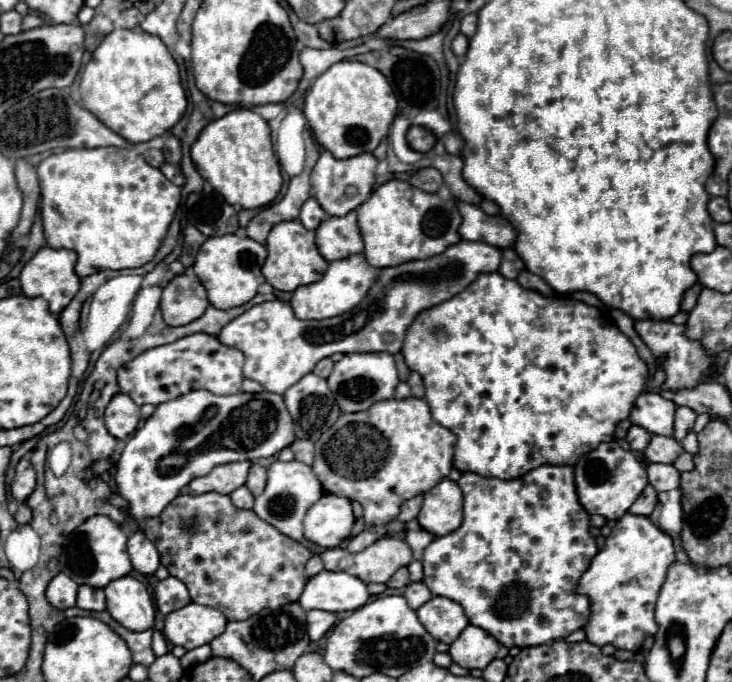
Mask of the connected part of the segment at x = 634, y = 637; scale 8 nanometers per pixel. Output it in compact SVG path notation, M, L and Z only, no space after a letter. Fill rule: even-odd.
M624 514L574 588L576 594L590 600L590 618L584 626L586 640L596 646L612 644L616 650L630 650L634 654L646 652L658 630L654 604L666 580L666 570L674 560L672 538L666 532L646 516Z

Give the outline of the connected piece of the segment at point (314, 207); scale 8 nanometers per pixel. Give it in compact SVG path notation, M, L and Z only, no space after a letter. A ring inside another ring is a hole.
M308 198L302 208L300 208L300 216L298 220L302 222L304 228L308 230L316 230L320 226L320 222L324 222L328 218L328 214L322 210L322 206L316 202L316 198Z

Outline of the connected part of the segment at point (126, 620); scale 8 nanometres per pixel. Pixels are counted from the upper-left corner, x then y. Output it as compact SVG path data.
M132 576L112 580L106 588L108 612L114 620L134 632L142 632L154 626L154 604L142 582Z

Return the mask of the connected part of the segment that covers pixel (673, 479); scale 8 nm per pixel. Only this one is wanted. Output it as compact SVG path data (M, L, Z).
M648 464L646 466L650 484L658 490L674 490L680 486L680 472L672 464Z

